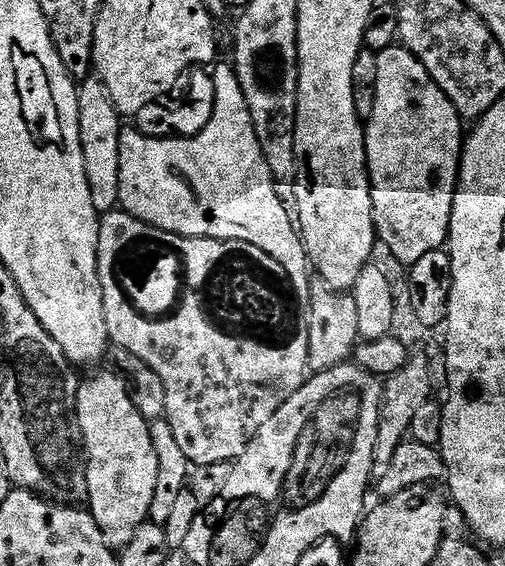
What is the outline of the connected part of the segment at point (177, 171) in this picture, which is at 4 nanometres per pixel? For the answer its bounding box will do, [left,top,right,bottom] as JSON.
[120,62,312,308]

